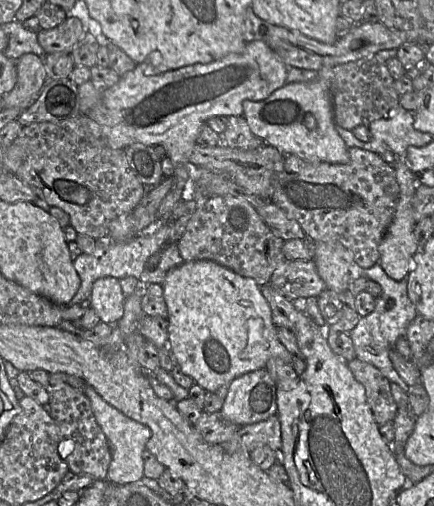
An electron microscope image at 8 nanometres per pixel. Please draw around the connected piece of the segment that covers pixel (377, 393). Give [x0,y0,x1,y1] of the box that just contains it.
[347,359,398,425]

